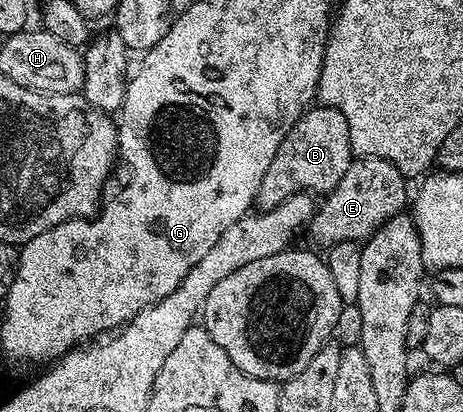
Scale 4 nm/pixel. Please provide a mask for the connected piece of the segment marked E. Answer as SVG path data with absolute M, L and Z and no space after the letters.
M356 158L349 165L345 177L341 177L341 181L337 181L337 185L327 192L325 198L318 204L315 214L311 217L309 232L311 231L312 237L317 242L323 243L322 245L340 243L341 241L366 241L374 231L381 229L381 225L385 225L385 221L389 221L393 216L400 214L406 208L403 207L406 203L408 206L407 183L408 180L395 168L395 164L387 159Z

